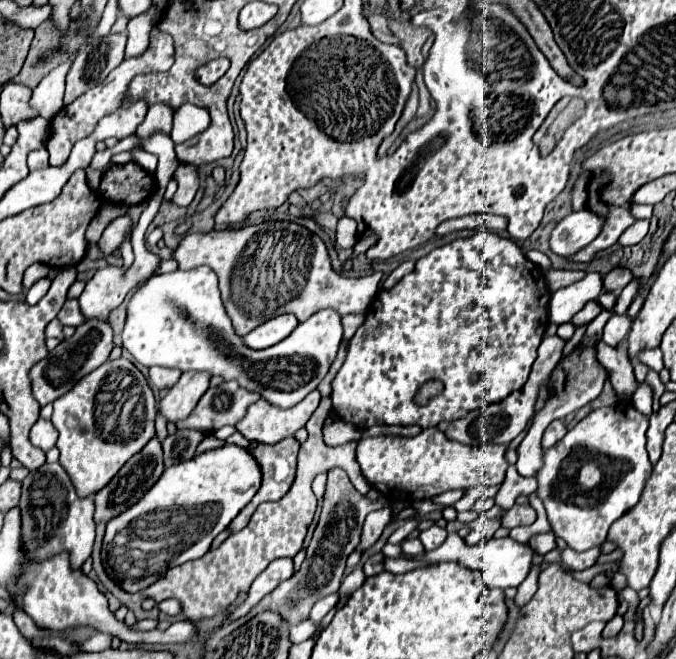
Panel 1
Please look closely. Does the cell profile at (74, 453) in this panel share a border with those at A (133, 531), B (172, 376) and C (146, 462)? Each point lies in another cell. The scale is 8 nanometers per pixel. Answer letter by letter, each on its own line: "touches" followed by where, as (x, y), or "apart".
A: apart
B: touches (151, 385)
C: touches (123, 464)

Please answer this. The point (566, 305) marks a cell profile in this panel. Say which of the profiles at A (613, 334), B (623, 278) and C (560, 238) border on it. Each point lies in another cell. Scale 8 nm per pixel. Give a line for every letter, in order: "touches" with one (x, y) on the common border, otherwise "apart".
A: apart
B: touches (602, 284)
C: apart

